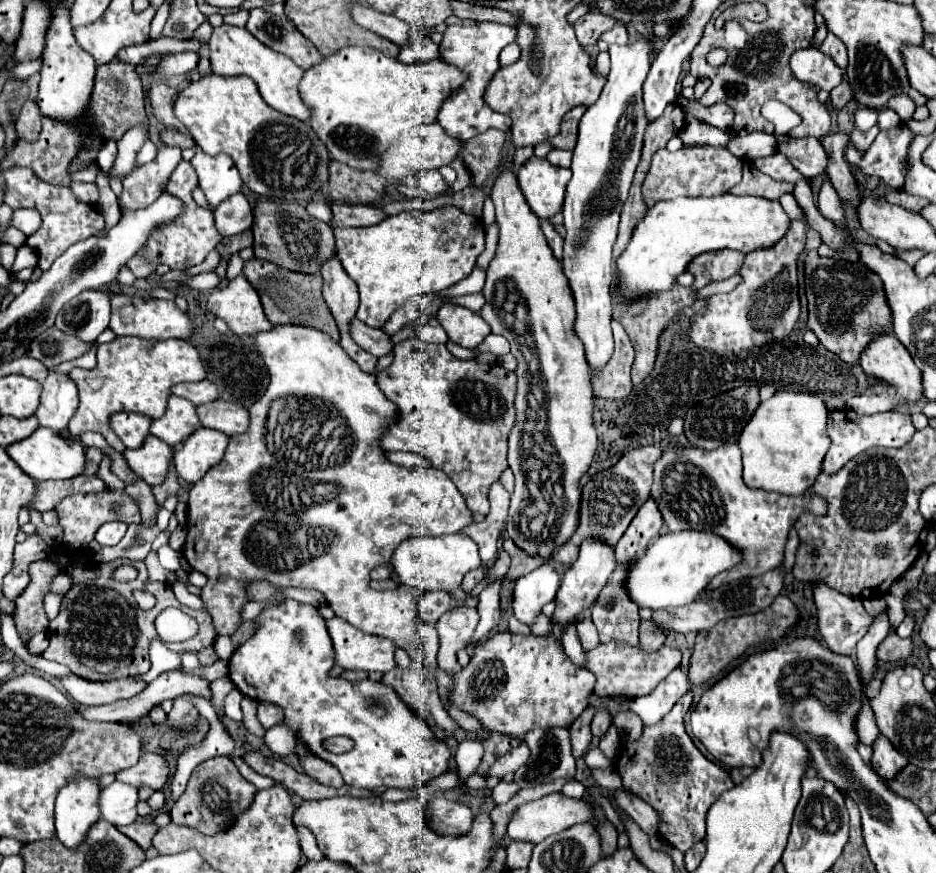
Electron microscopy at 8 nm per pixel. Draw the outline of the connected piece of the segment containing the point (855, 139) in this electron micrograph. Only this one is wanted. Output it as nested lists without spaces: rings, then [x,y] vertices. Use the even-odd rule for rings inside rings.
[[[877,127],[869,129],[869,131],[867,131],[867,135],[863,135],[861,131],[853,129],[853,133],[851,133],[851,143],[853,143],[859,151],[865,151],[865,149],[869,149],[869,145],[871,145],[871,143],[873,143],[873,139],[877,137],[877,133],[879,133],[879,129],[877,129]]]

